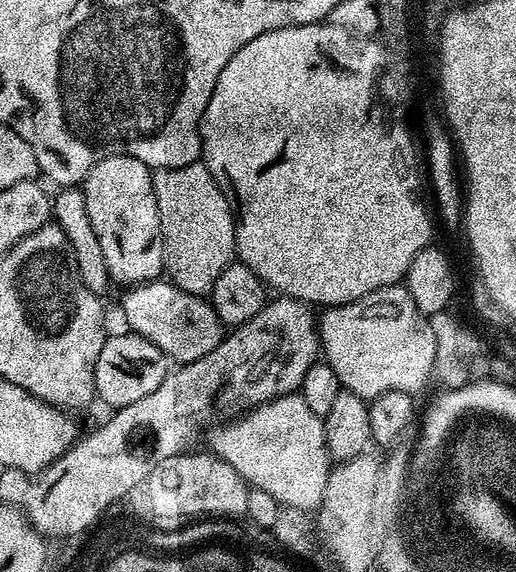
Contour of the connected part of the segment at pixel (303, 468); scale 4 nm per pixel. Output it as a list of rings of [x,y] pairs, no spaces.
[[[300,395],[280,396],[277,400],[268,400],[232,419],[236,418],[237,420],[232,420],[221,428],[211,429],[211,451],[215,455],[225,460],[251,487],[266,490],[266,494],[270,494],[278,503],[299,505],[304,509],[323,502],[328,476],[334,464],[327,448],[324,421],[321,416],[314,414],[314,410],[310,410],[310,406],[306,406]]]

